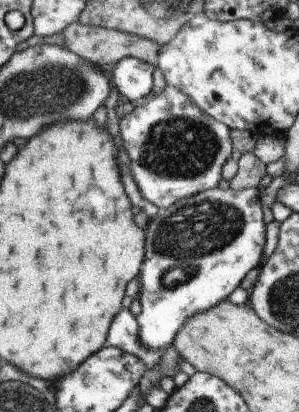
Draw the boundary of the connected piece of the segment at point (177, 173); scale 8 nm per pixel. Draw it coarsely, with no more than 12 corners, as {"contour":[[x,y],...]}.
{"contour":[[167,84],[120,118],[158,209],[217,187],[230,128]]}

